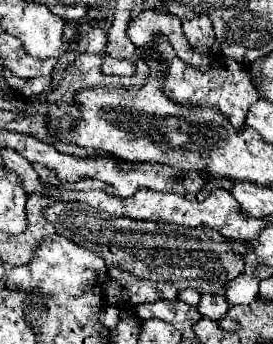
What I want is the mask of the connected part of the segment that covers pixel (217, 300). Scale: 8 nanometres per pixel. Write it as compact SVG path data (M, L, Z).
M203 294L201 296L201 302L197 306L197 310L207 316L207 318L223 318L225 316L225 310L229 308L229 304L225 302L223 296L213 296L213 294Z

